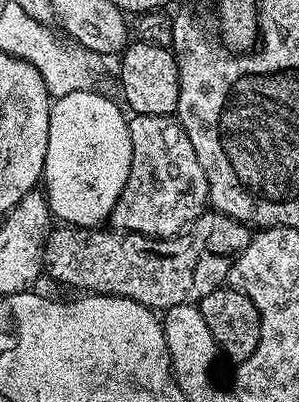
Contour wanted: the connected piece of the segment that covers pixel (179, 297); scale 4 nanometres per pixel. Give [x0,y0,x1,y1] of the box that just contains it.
[43,211,253,311]

